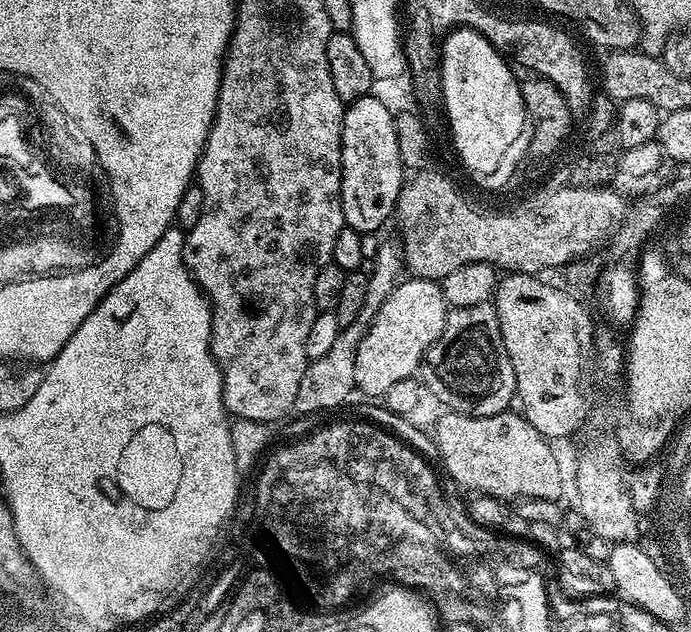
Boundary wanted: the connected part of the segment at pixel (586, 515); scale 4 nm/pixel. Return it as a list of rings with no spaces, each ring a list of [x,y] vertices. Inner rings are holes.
[[[608,438],[590,445],[576,464],[576,500],[580,503],[580,517],[598,539],[609,540],[612,546],[631,544],[642,536],[642,528],[632,520],[632,504],[628,504],[628,496],[624,496],[624,484],[620,484],[620,468],[625,463],[620,443],[615,438]]]

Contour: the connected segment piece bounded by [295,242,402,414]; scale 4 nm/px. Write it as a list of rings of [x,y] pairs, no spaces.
[[[388,242],[381,243],[380,249],[378,250],[378,258],[375,260],[375,262],[371,265],[370,271],[368,272],[368,289],[366,290],[366,302],[362,306],[362,310],[358,314],[358,318],[354,318],[354,322],[350,322],[349,324],[343,325],[341,327],[340,333],[338,334],[337,340],[334,342],[334,347],[331,348],[330,354],[322,354],[322,358],[318,358],[317,360],[311,361],[308,365],[308,369],[305,370],[305,372],[302,374],[302,386],[298,386],[298,398],[296,399],[296,407],[295,411],[297,413],[300,412],[300,414],[306,414],[302,412],[324,412],[327,410],[327,408],[336,408],[339,406],[340,403],[343,402],[344,399],[347,398],[348,395],[351,394],[351,392],[354,392],[354,389],[356,388],[356,379],[354,378],[354,362],[356,361],[356,351],[358,350],[358,346],[362,342],[362,338],[365,334],[368,333],[368,325],[372,323],[372,319],[376,317],[378,314],[378,310],[382,306],[382,302],[386,302],[386,298],[392,293],[392,289],[396,287],[398,281],[401,279],[402,276],[402,252],[399,247],[396,248],[392,244],[388,244]]]

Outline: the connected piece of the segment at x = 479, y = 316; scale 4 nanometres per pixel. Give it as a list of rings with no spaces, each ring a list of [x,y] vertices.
[[[495,303],[480,305],[475,318],[466,322],[458,338],[447,341],[446,347],[444,357],[438,360],[442,382],[446,382],[446,386],[461,396],[471,409],[489,404],[486,408],[489,416],[509,411],[511,404],[508,403],[516,400],[516,375],[514,366],[510,366],[510,354],[506,354]]]

